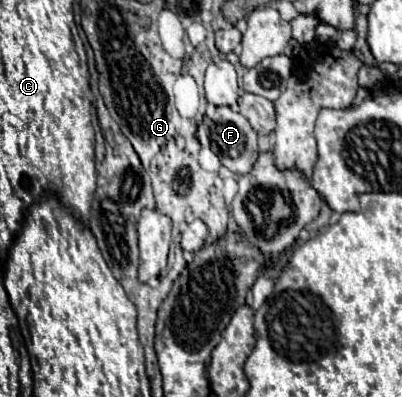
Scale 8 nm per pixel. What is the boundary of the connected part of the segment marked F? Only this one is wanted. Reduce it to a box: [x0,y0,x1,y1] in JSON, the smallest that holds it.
[196,107,258,173]

